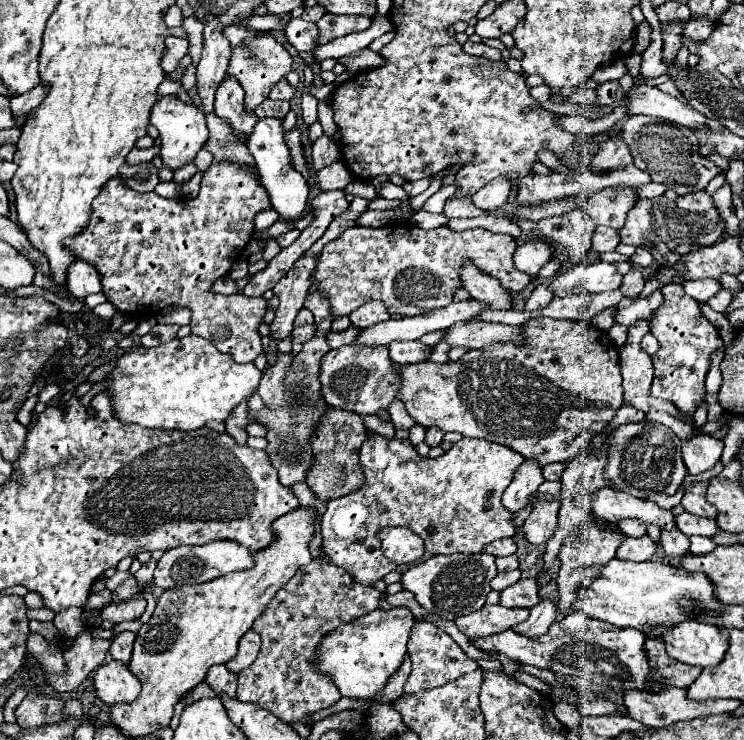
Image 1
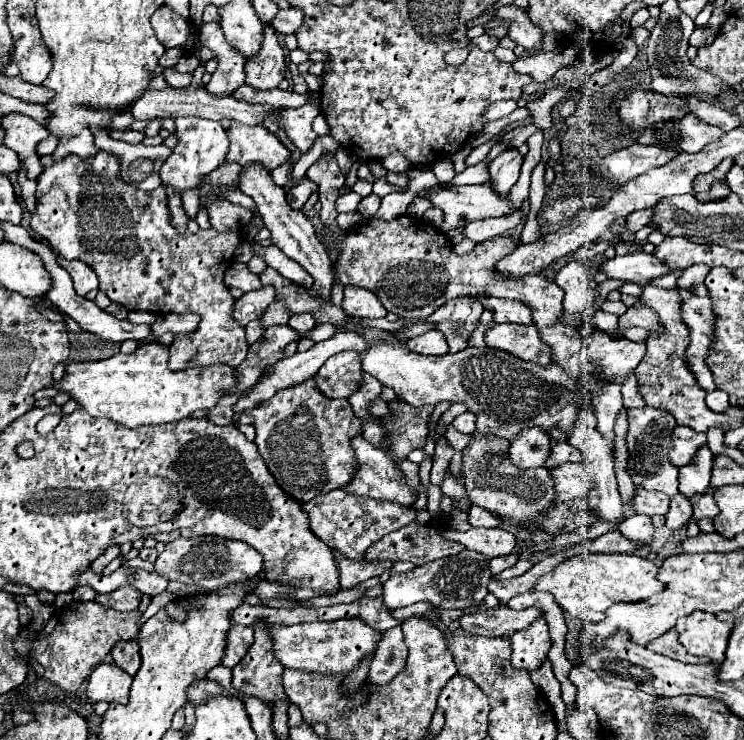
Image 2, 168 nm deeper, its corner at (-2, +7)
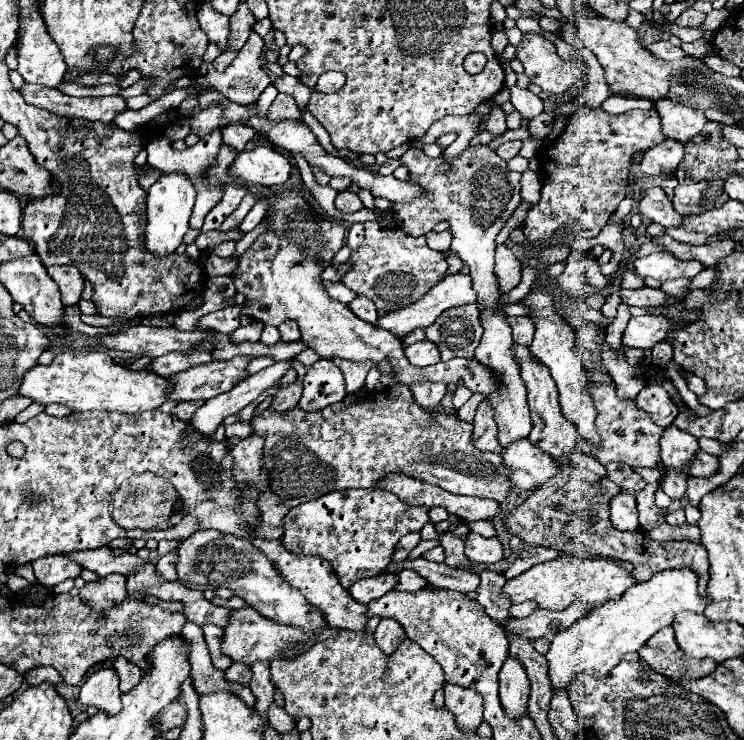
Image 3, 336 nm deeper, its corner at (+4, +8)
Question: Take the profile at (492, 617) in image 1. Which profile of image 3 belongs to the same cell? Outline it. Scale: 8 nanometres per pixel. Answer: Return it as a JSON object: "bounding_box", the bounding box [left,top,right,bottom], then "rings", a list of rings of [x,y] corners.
{"bounding_box":[507,600,591,640],"rings":[[[577,600],[575,604],[571,604],[569,608],[565,608],[561,612],[535,608],[535,612],[525,618],[511,616],[507,620],[507,628],[509,628],[509,632],[513,632],[517,636],[535,640],[535,638],[557,634],[557,632],[569,628],[571,624],[575,624],[575,620],[581,620],[587,610],[591,610],[591,608],[587,608],[587,604],[583,604],[583,600]]]}

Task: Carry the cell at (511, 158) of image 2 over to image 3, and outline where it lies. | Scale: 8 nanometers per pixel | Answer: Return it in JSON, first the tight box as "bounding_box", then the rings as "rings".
{"bounding_box":[497,140,521,160],"rings":[[[515,140],[515,142],[505,142],[505,144],[501,144],[501,146],[497,148],[497,154],[499,154],[499,158],[503,158],[503,160],[511,160],[513,156],[519,154],[519,150],[521,150],[521,142]]]}

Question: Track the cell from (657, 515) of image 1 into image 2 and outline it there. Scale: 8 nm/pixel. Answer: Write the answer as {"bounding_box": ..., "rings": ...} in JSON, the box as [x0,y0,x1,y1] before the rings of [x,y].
{"bounding_box":[547,463,593,501],"rings":[[[563,463],[547,469],[555,485],[555,501],[571,501],[579,495],[587,495],[593,487],[591,477],[585,471],[585,463]]]}

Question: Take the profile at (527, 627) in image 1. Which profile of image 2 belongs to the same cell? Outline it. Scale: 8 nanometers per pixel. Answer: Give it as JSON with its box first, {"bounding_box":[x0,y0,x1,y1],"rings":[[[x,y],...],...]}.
{"bounding_box":[511,619,551,671],"rings":[[[537,619],[529,629],[517,631],[511,637],[513,643],[513,653],[511,653],[511,665],[513,669],[525,669],[525,671],[535,671],[547,661],[547,653],[551,647],[551,639],[547,633],[547,623],[545,619]]]}

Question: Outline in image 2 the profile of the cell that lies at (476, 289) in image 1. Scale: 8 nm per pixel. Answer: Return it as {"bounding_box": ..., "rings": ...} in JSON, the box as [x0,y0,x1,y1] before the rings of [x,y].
{"bounding_box":[483,297,531,325],"rings":[[[485,297],[483,307],[493,311],[495,323],[517,323],[517,325],[529,325],[531,323],[531,309],[519,301]]]}

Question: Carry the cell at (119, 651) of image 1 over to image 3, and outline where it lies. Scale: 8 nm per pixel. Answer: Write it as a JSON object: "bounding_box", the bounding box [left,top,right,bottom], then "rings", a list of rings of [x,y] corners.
{"bounding_box":[113,656,139,692],"rings":[[[119,656],[119,658],[115,658],[113,660],[113,668],[117,670],[117,674],[119,674],[119,678],[121,678],[121,690],[125,692],[125,690],[131,690],[137,682],[139,682],[139,666],[137,664],[133,664],[133,662],[129,662],[127,658],[123,658],[123,656]]]}

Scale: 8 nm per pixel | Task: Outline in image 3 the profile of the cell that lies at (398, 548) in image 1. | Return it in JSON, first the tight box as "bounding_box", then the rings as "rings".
{"bounding_box":[283,490,429,588],"rings":[[[343,490],[303,502],[283,518],[283,544],[293,552],[319,554],[333,566],[339,582],[349,588],[355,580],[383,572],[401,536],[419,532],[429,522],[429,508],[407,506],[387,490]]]}

